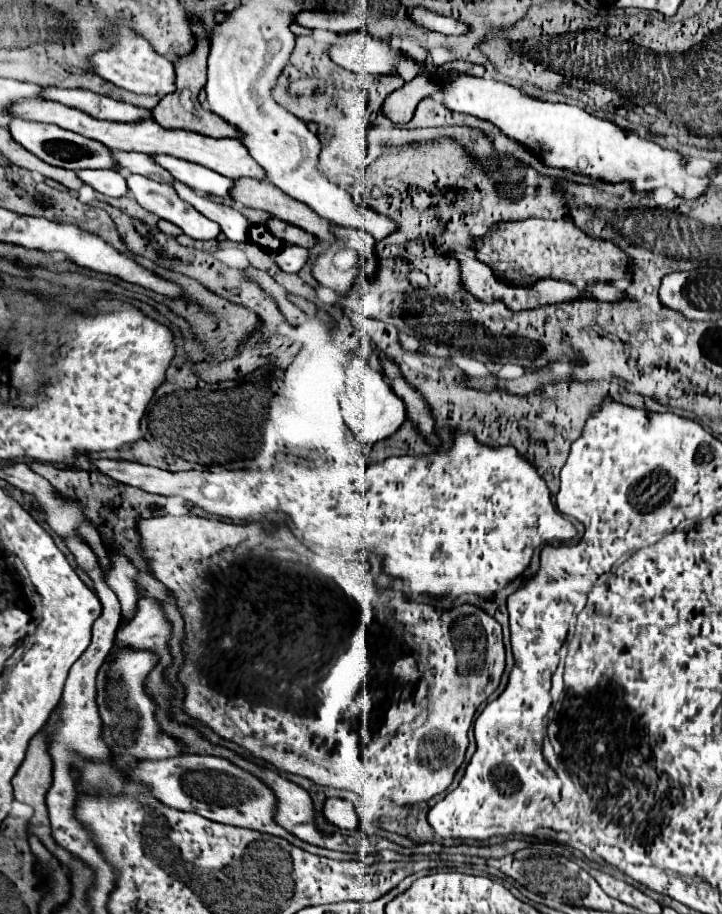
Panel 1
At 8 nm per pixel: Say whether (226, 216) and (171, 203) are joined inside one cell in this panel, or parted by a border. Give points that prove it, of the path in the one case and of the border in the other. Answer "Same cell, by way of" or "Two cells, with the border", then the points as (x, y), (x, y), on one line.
Two cells, with the border (171, 184), (173, 190), (176, 190), (176, 193), (185, 202), (190, 203), (192, 207), (195, 207), (208, 219), (215, 221), (221, 227), (221, 231)

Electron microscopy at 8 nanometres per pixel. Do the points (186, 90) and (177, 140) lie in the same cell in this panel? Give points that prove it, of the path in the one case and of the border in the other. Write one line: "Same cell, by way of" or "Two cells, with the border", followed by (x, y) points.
Two cells, with the border (153, 120), (164, 127), (164, 129), (183, 129), (184, 131), (193, 131), (200, 135), (215, 138), (241, 138)

